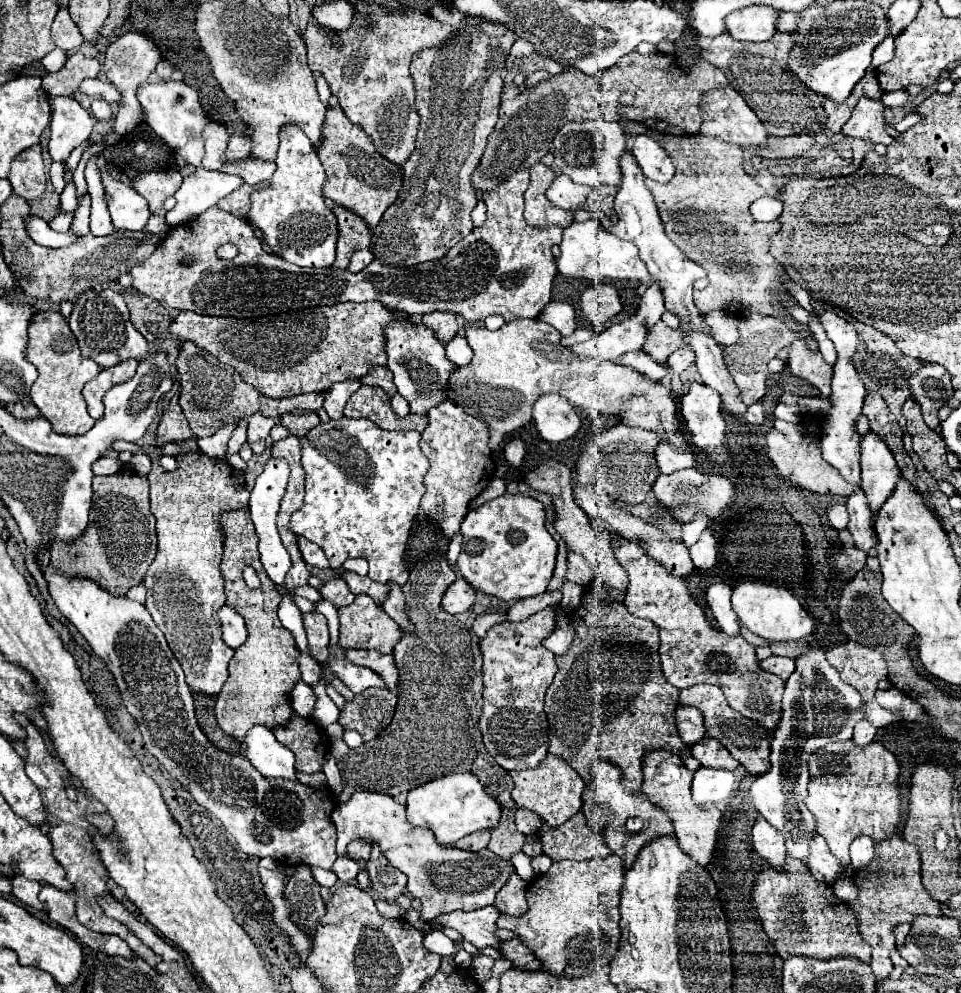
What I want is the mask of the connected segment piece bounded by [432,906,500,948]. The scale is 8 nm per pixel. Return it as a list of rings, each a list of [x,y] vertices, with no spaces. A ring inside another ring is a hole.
[[[486,906],[474,912],[450,912],[446,916],[436,916],[432,922],[444,928],[456,930],[466,942],[472,942],[476,948],[498,946],[498,938],[494,936],[496,920],[500,912],[494,906]]]

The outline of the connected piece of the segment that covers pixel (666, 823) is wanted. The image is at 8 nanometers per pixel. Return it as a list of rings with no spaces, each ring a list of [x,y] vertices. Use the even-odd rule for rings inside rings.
[[[598,760],[592,766],[592,782],[590,788],[584,790],[582,800],[582,812],[588,820],[588,826],[596,832],[602,834],[606,846],[612,850],[612,854],[616,854],[618,858],[622,858],[624,868],[630,868],[630,864],[634,864],[634,860],[638,858],[638,852],[642,850],[642,844],[646,844],[646,840],[652,840],[654,836],[674,836],[672,830],[672,822],[666,816],[666,812],[662,812],[658,806],[654,806],[644,794],[630,794],[624,792],[622,784],[620,784],[620,770],[606,762],[606,760]],[[628,818],[640,818],[642,820],[642,828],[638,832],[630,832],[626,828]]]

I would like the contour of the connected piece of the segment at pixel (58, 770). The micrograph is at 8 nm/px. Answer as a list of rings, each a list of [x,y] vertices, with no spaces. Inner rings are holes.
[[[18,714],[14,716],[16,722],[26,730],[26,740],[24,740],[24,748],[26,748],[26,774],[28,778],[38,786],[40,796],[42,796],[42,804],[44,804],[44,812],[46,812],[46,826],[48,826],[48,838],[52,842],[52,852],[54,858],[60,862],[60,866],[64,868],[68,880],[74,884],[74,896],[76,896],[76,914],[78,920],[82,920],[82,924],[90,926],[96,932],[106,932],[106,934],[118,934],[122,940],[126,940],[126,944],[134,950],[136,956],[144,958],[150,966],[156,966],[160,962],[160,956],[156,956],[150,948],[146,948],[124,924],[116,922],[114,918],[108,918],[104,914],[104,910],[98,906],[96,896],[102,896],[104,892],[110,892],[108,888],[108,872],[102,864],[102,860],[96,856],[96,846],[90,840],[90,828],[96,826],[100,832],[110,832],[112,830],[112,822],[110,816],[104,812],[102,804],[98,804],[92,798],[86,798],[84,794],[78,796],[76,802],[68,800],[66,796],[66,786],[64,786],[64,778],[66,778],[66,768],[62,768],[62,764],[50,756],[44,738],[40,736],[40,732],[36,730],[36,726],[30,722],[28,716]]]

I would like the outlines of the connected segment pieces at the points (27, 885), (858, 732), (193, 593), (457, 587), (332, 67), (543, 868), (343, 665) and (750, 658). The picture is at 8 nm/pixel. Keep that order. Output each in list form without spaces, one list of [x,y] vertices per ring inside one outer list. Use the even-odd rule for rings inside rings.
[[[16,876],[12,878],[12,894],[22,902],[28,904],[36,910],[42,910],[44,904],[38,900],[38,892],[40,892],[40,884],[34,880],[26,880],[24,876]]]
[[[862,720],[862,722],[858,722],[858,724],[854,726],[854,736],[852,736],[852,740],[854,740],[858,746],[866,746],[866,744],[870,744],[870,742],[874,740],[876,730],[878,730],[878,728],[874,728],[868,720]]]
[[[204,452],[178,454],[178,470],[174,472],[162,470],[156,464],[158,456],[152,460],[154,466],[148,482],[150,506],[156,518],[158,554],[144,576],[144,586],[148,588],[146,608],[182,664],[188,688],[204,696],[216,696],[228,678],[228,664],[234,656],[234,650],[222,640],[218,620],[218,610],[226,602],[220,574],[224,552],[220,514],[246,508],[250,492],[236,488],[234,470],[228,464]]]
[[[458,578],[444,594],[442,598],[442,608],[450,614],[460,614],[466,612],[468,608],[472,608],[472,604],[476,602],[476,588],[470,588],[466,584],[466,580]]]
[[[358,2],[354,8],[358,10],[354,24],[350,30],[338,32],[342,38],[340,48],[334,48],[318,26],[306,28],[304,42],[308,48],[308,64],[312,70],[322,72],[348,120],[366,130],[384,158],[402,166],[414,152],[418,130],[414,86],[408,72],[412,56],[422,48],[442,46],[452,36],[454,28],[416,10],[390,14],[366,2]]]
[[[539,855],[532,859],[531,866],[538,875],[546,873],[552,865],[552,859],[546,855]]]
[[[336,646],[334,650],[334,658],[330,658],[330,668],[332,672],[354,692],[362,692],[364,688],[376,686],[376,688],[384,688],[384,680],[370,668],[366,666],[356,666],[350,664],[344,656],[342,656],[342,648]]]
[[[634,542],[622,544],[614,556],[630,578],[630,586],[624,596],[626,610],[632,616],[652,620],[660,630],[658,652],[666,680],[676,688],[688,688],[700,682],[722,688],[728,704],[734,710],[760,722],[772,734],[782,714],[780,700],[784,682],[770,672],[764,672],[762,676],[754,646],[748,644],[742,636],[728,636],[720,630],[714,630],[706,622],[702,608],[692,600],[686,584],[680,578],[670,576],[664,566],[642,554]]]

